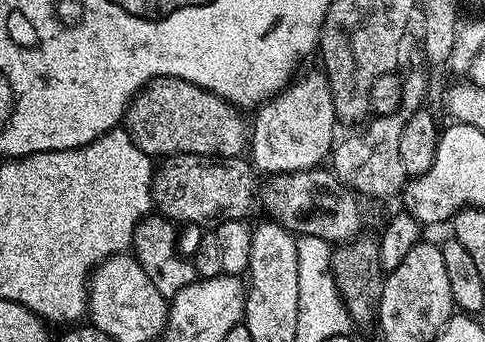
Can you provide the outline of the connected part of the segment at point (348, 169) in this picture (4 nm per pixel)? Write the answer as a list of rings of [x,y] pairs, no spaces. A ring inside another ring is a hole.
[[[406,75],[402,81],[402,108],[391,115],[371,118],[359,135],[337,144],[332,151],[332,170],[341,183],[359,196],[371,195],[386,199],[403,190],[408,182],[404,161],[400,161],[400,133],[413,111],[423,110],[426,99],[426,79],[422,75]],[[367,126],[367,127],[366,127]],[[366,127],[366,128],[365,128]],[[342,143],[342,144],[341,144]]]

